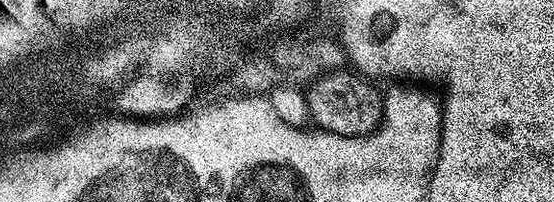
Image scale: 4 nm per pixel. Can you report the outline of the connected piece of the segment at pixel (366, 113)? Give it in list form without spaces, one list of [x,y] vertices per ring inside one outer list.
[[[326,72],[320,74],[307,88],[307,113],[310,121],[318,129],[328,130],[331,134],[340,134],[343,138],[361,138],[378,130],[383,120],[384,95],[379,94],[378,85],[358,73],[337,74]]]

